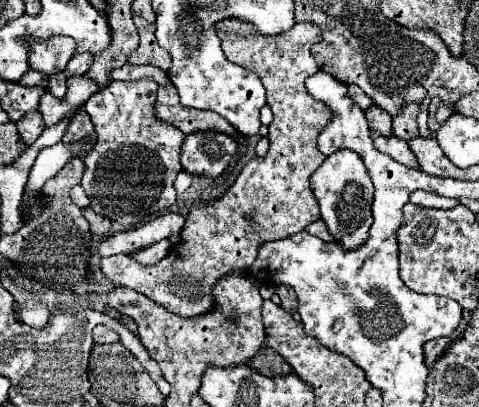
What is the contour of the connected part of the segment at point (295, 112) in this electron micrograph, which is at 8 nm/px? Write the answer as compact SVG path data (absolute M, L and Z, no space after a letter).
M238 19L220 21L216 29L228 61L254 71L266 87L266 99L274 113L268 127L270 149L266 157L250 159L222 197L206 203L198 199L190 207L182 241L172 245L170 253L158 265L140 265L128 255L106 257L99 263L99 268L114 285L130 287L182 317L208 311L212 307L212 287L216 281L230 269L252 265L258 243L290 237L320 217L318 199L310 189L310 175L324 161L316 139L320 129L328 123L330 111L320 101L314 101L304 87L306 77L318 71L310 53L310 47L320 39L318 25L296 23L290 31L274 37L260 35L252 25Z

